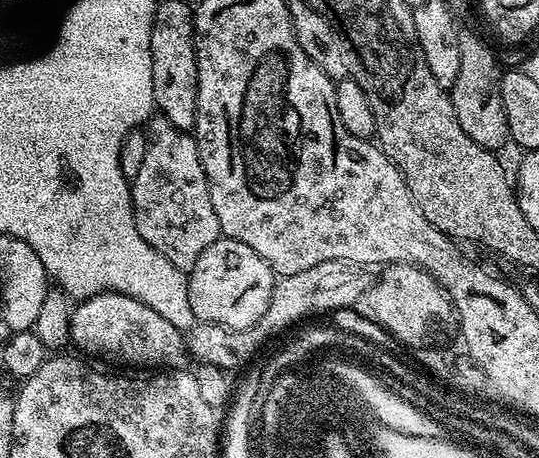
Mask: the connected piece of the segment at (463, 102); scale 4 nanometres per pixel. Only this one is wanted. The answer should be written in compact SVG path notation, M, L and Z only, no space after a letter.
M470 34L459 37L459 77L455 77L449 99L453 103L455 117L459 117L463 133L467 133L467 137L471 137L475 145L483 145L483 149L497 153L504 143L510 142L510 138L501 96L503 67L501 63L494 65L490 58L493 50L485 39L479 41Z

